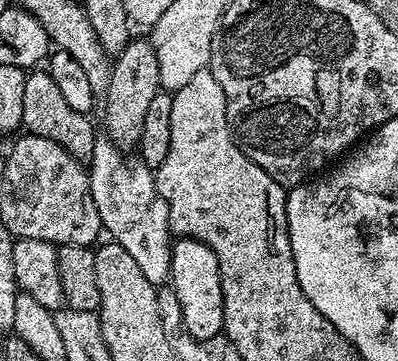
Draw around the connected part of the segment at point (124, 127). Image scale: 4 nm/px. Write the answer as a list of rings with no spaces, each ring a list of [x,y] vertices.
[[[130,38],[124,49],[117,52],[111,63],[109,84],[103,92],[105,99],[105,131],[104,134],[119,148],[136,148],[141,141],[143,117],[151,101],[159,93],[161,78],[157,58],[153,52],[152,42],[148,38]]]

